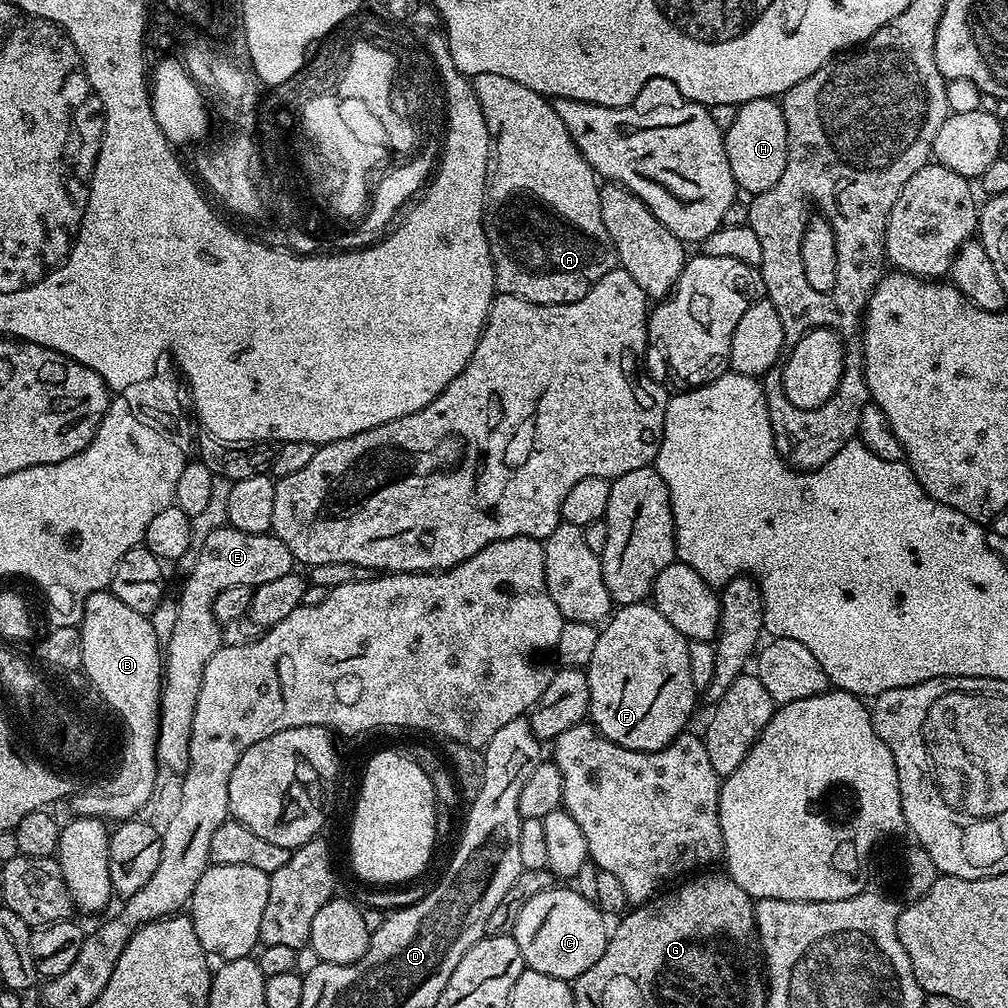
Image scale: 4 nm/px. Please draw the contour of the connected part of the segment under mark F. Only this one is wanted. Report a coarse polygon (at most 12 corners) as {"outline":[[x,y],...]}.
{"outline":[[622,604],[587,666],[591,723],[657,752],[696,708],[689,641]]}

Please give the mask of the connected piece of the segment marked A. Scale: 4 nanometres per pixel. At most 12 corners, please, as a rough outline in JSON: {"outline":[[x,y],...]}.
{"outline":[[471,77],[496,286],[578,302],[618,266],[552,100]]}

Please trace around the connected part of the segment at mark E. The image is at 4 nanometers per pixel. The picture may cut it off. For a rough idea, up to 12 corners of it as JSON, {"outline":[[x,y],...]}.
{"outline":[[272,532],[206,534],[162,656],[156,759],[190,762],[202,674],[222,647],[214,600],[293,571]]}

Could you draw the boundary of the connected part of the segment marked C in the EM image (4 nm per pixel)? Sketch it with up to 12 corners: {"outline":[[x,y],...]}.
{"outline":[[575,887],[522,906],[527,967],[575,982],[606,950],[605,913]]}

